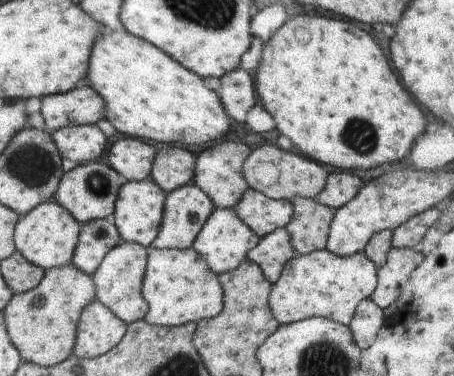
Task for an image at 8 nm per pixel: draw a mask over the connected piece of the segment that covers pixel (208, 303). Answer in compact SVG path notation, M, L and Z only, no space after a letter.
M192 247L188 249L152 249L142 279L142 297L148 304L146 323L176 327L216 317L224 307L223 289L217 275Z

